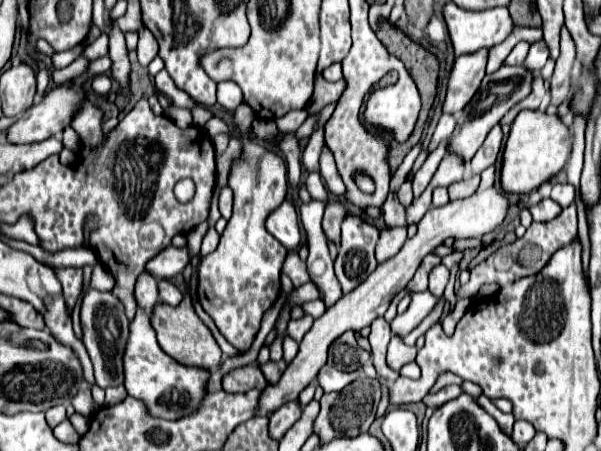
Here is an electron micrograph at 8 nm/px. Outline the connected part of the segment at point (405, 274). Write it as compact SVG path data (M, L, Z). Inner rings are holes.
M500 181L494 183L492 187L488 187L482 193L476 193L472 197L466 199L458 199L458 201L450 201L444 207L432 207L418 223L418 233L408 239L404 243L404 247L400 249L398 255L394 255L392 259L388 259L386 263L378 265L376 271L372 275L368 275L368 279L364 283L360 283L360 287L356 287L356 291L344 295L342 299L338 299L332 307L328 307L324 311L324 315L320 315L318 319L314 319L312 329L304 335L304 339L300 341L300 351L294 357L294 361L286 367L282 379L276 385L268 385L262 391L260 397L260 409L262 411L276 411L280 405L298 399L298 393L310 385L314 381L314 377L318 375L318 371L324 367L326 363L326 353L330 343L340 337L344 331L352 329L352 331L360 331L362 327L370 325L374 319L382 317L390 305L390 301L394 299L396 293L400 293L406 283L412 279L412 275L416 273L416 269L420 267L422 259L438 245L442 245L442 241L446 237L454 237L454 239L468 239L468 237L484 237L488 233L492 233L496 227L500 227L506 217L508 211L512 207L512 201L508 197L508 193L502 189Z

